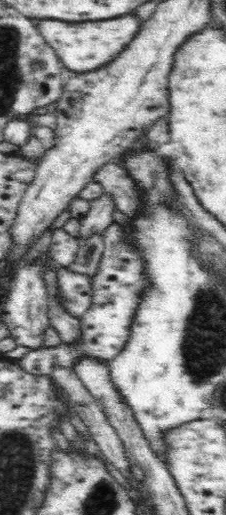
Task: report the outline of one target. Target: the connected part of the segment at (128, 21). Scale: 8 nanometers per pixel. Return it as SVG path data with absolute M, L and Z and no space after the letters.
M120 16L114 20L98 20L98 22L58 22L52 19L39 19L37 29L46 43L52 47L66 68L67 74L90 72L108 64L118 52L124 50L140 30L140 22L136 16Z

